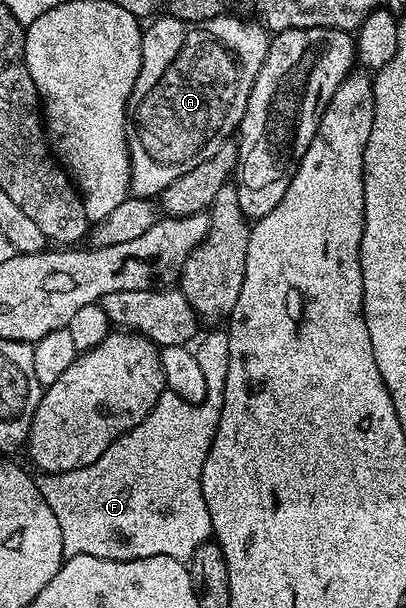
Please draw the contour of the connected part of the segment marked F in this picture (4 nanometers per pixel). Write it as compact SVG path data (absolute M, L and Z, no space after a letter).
M224 331L202 337L199 338L200 346L195 346L194 352L202 367L202 375L206 375L208 390L199 405L191 405L177 393L165 391L146 419L110 443L110 447L106 447L94 463L39 478L42 495L46 503L50 503L50 511L54 511L58 518L58 527L62 527L62 547L68 557L94 555L111 561L133 561L166 555L187 563L192 560L197 547L212 537L210 511L202 495L202 467L212 440L216 438L218 419L222 415L226 375L230 367L230 343Z

